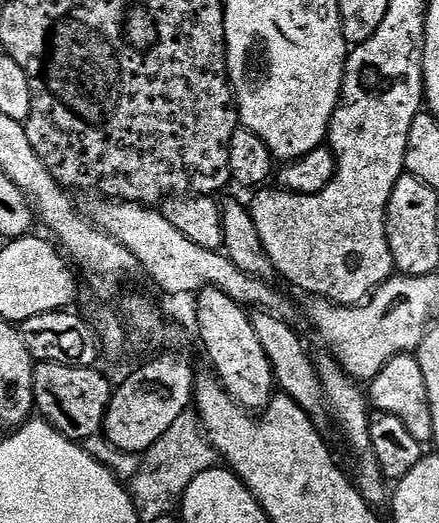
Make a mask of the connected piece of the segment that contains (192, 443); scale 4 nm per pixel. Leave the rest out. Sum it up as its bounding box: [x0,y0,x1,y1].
[133,413,217,504]

